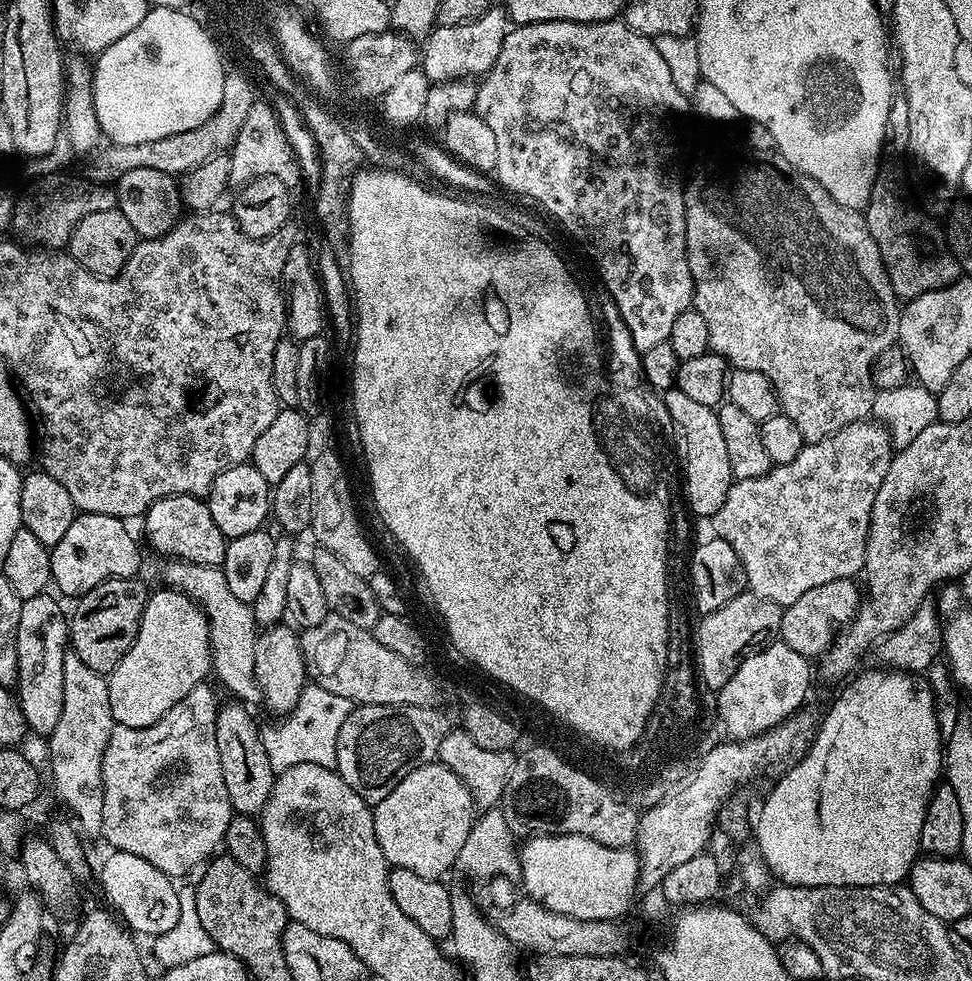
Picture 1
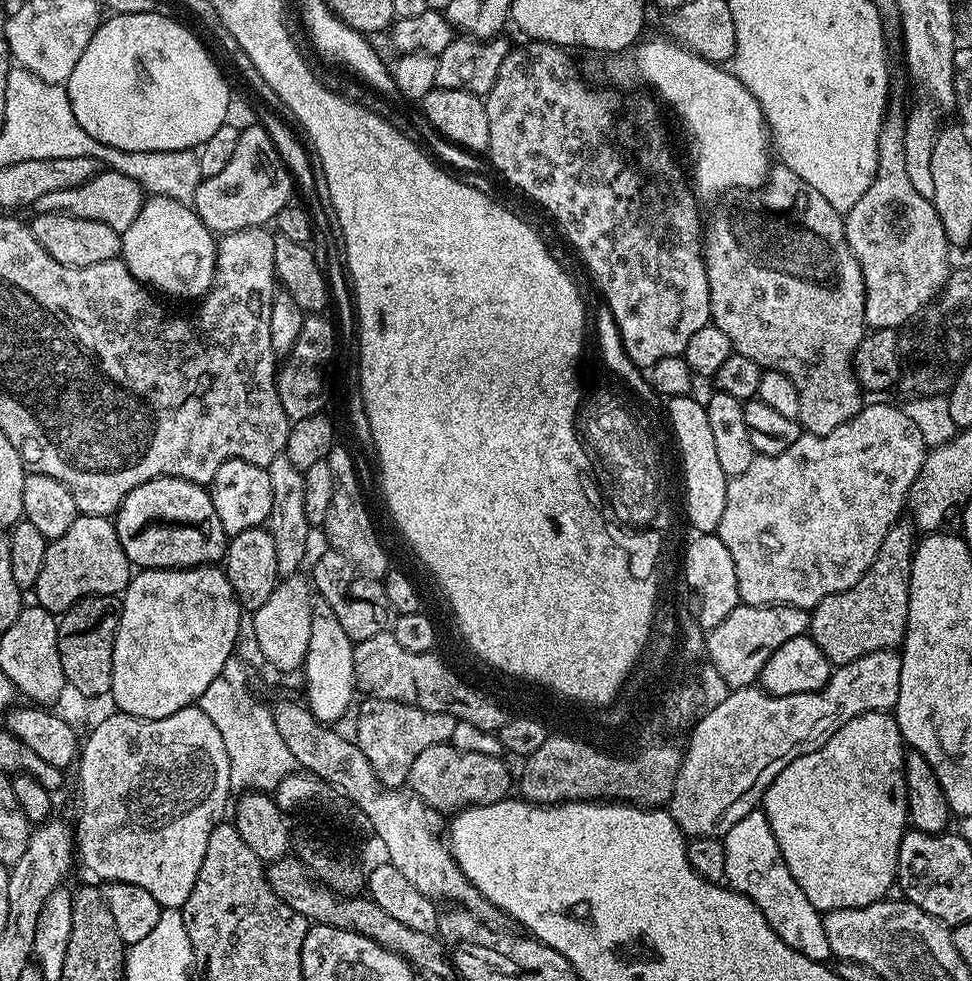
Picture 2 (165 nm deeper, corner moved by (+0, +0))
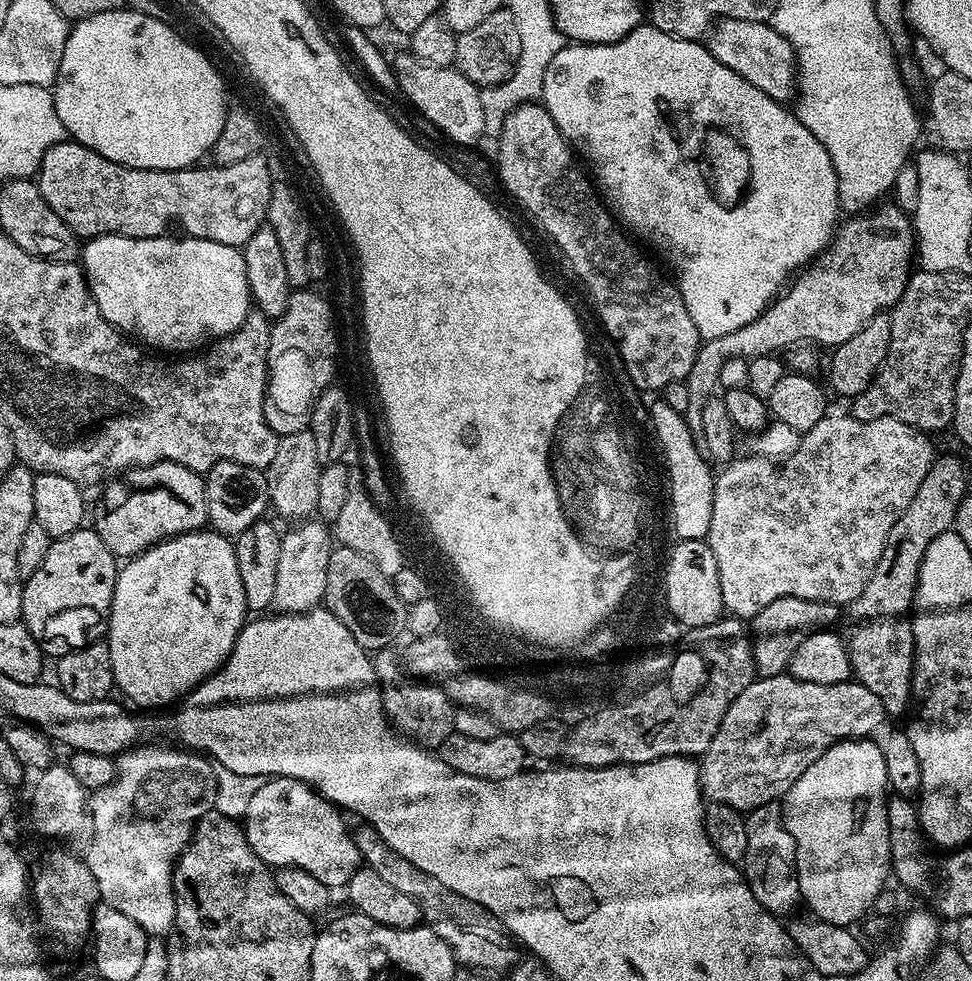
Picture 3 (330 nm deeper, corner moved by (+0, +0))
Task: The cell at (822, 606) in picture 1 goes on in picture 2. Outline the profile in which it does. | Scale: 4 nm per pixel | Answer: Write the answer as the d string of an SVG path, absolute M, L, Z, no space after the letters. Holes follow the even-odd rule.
M896 523L886 534L876 555L876 560L866 570L866 574L862 574L862 578L858 578L858 582L854 582L854 586L850 586L838 594L830 594L826 598L822 598L822 602L818 602L816 607L811 609L808 632L812 641L820 647L822 654L826 654L826 658L833 666L849 664L871 652L896 650L903 645L908 625L908 579L912 569L914 551L912 532L914 533L914 528L911 523Z

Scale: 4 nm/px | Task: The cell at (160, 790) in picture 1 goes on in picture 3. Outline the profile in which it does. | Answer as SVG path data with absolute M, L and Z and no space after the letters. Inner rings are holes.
M143 744L119 753L115 780L91 793L94 838L86 859L90 874L94 874L94 882L98 882L101 901L126 914L126 918L134 921L149 937L164 938L176 927L172 870L192 839L194 825L200 821L202 814L213 811L218 772L213 761L199 752L180 746L171 748L168 744Z

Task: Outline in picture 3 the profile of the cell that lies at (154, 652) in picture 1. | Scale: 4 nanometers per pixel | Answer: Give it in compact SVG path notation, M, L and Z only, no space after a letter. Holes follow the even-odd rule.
M201 530L187 532L181 536L172 536L156 544L153 548L147 548L139 556L131 557L128 564L116 573L116 585L114 586L114 598L112 599L112 611L108 613L106 621L106 643L110 650L110 666L112 667L113 685L125 696L125 701L133 700L140 708L160 708L163 704L175 705L177 701L188 695L193 688L197 688L205 676L213 676L234 650L238 634L243 630L246 617L249 615L246 606L246 590L242 590L242 574L238 574L238 558L236 557L236 545L229 537L221 532Z

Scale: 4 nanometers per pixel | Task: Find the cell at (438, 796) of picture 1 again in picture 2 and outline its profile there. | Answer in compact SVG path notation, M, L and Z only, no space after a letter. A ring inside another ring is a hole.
M451 742L430 746L427 750L422 750L422 754L418 754L418 758L414 758L414 766L410 766L408 784L412 791L419 792L433 809L439 810L441 813L443 813L442 811L451 813L453 810L471 808L473 804L493 804L505 799L511 793L508 791L511 788L513 791L514 788L514 772L512 776L506 761L504 756L474 754L474 750L458 750Z

